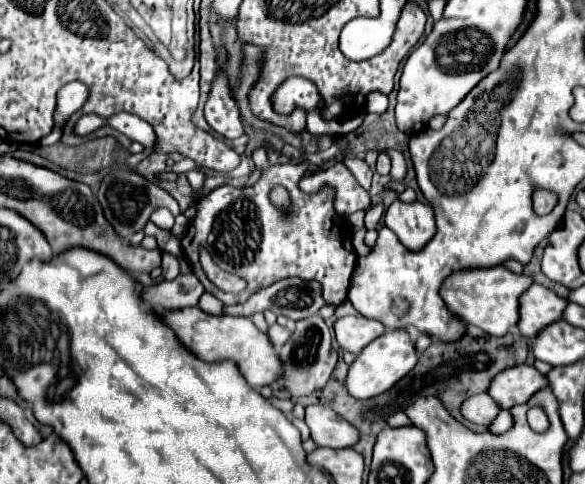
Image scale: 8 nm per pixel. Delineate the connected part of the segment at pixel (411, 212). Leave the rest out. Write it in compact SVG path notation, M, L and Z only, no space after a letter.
M395 200L385 212L385 226L391 228L399 242L409 250L423 248L435 236L435 218L429 204L405 204Z

